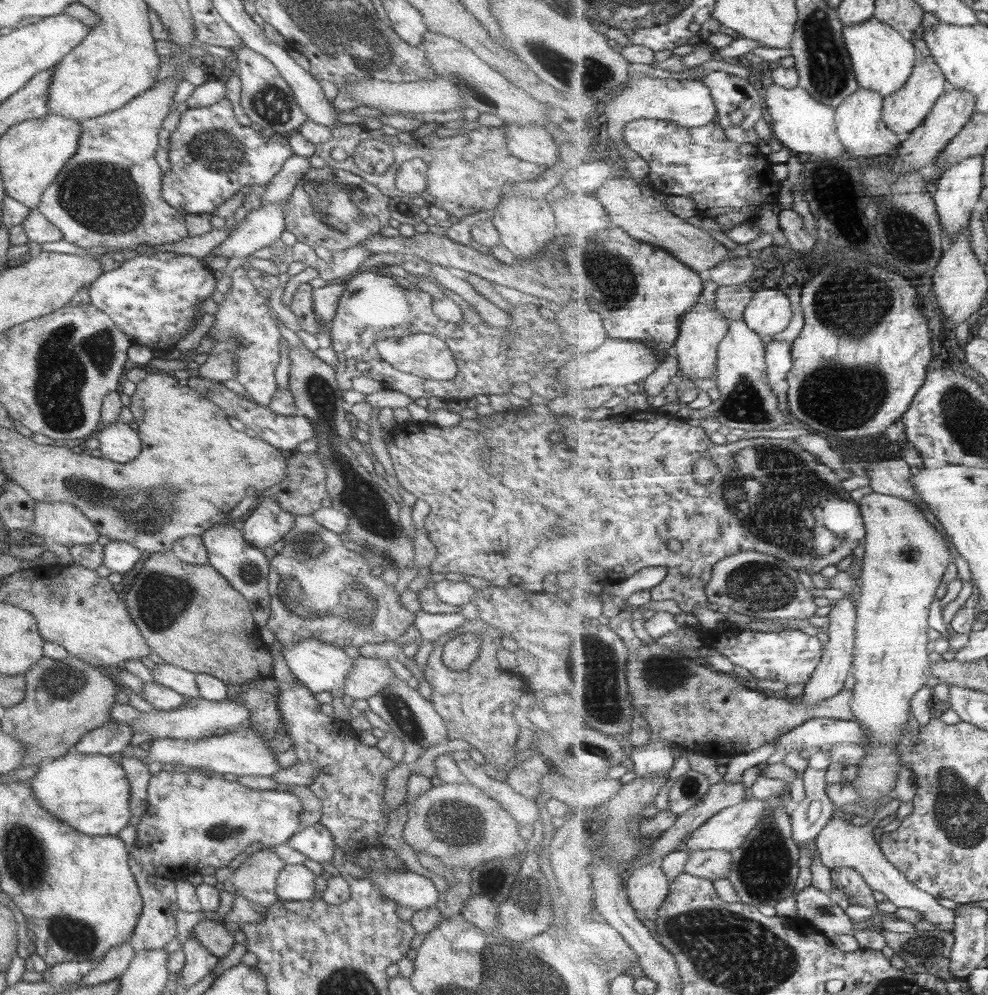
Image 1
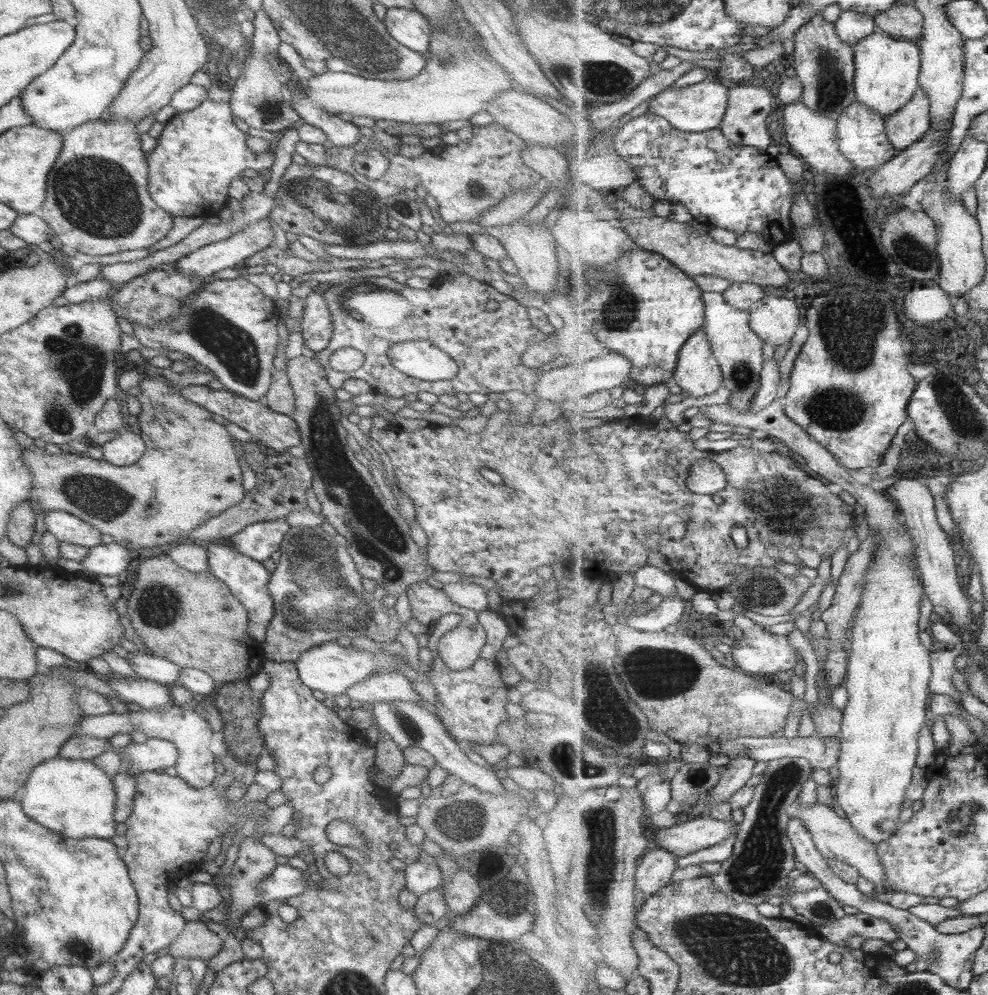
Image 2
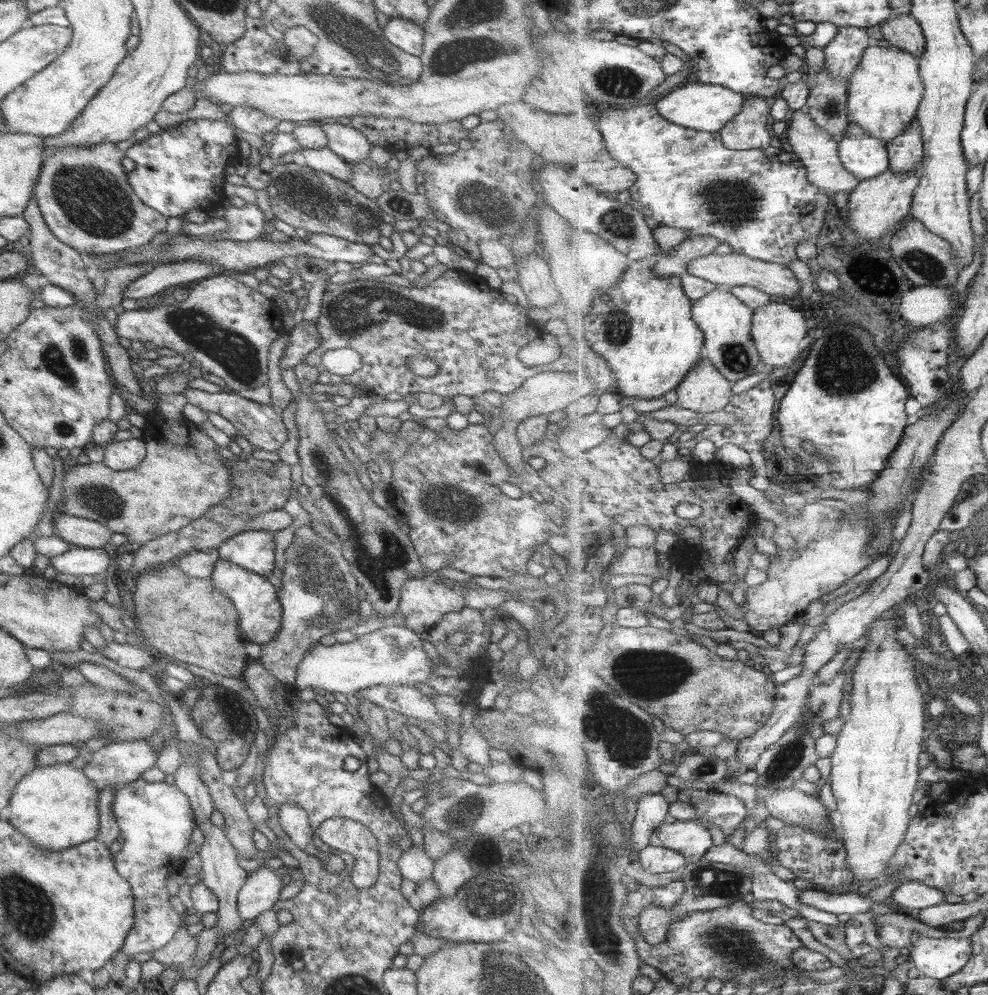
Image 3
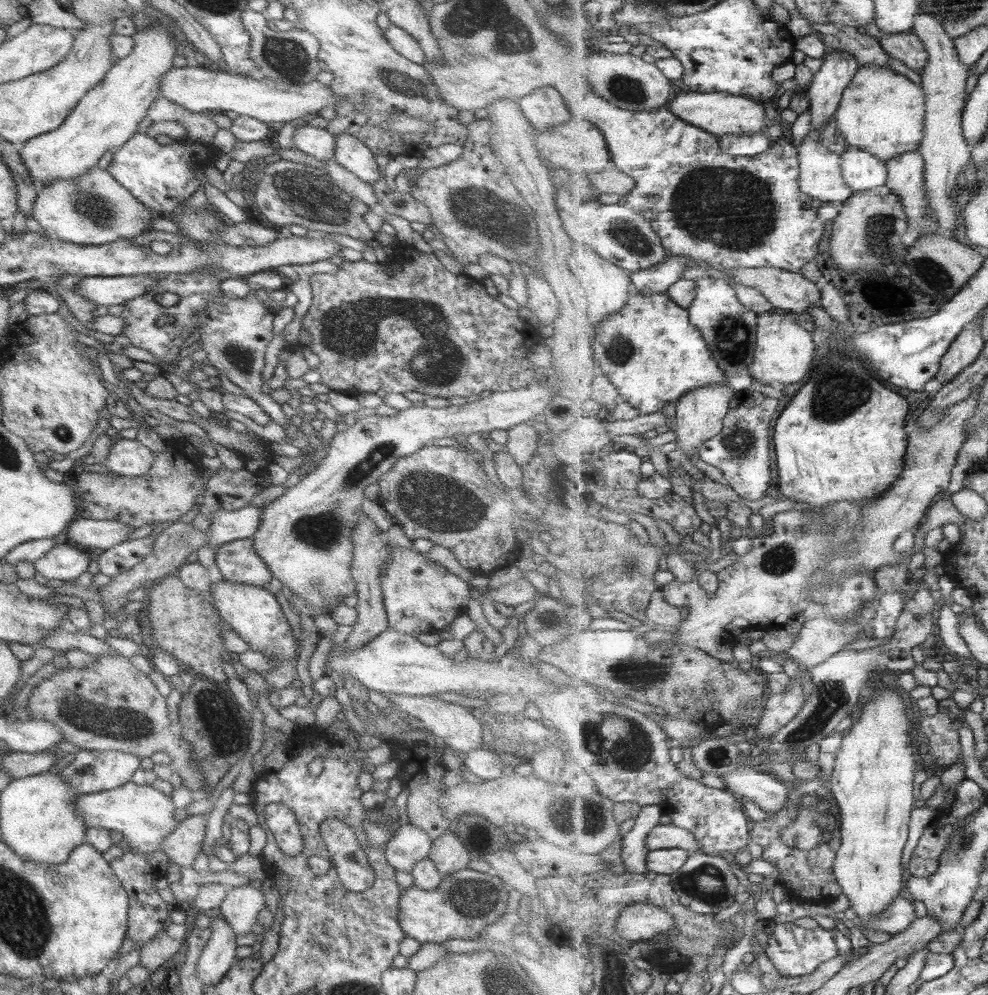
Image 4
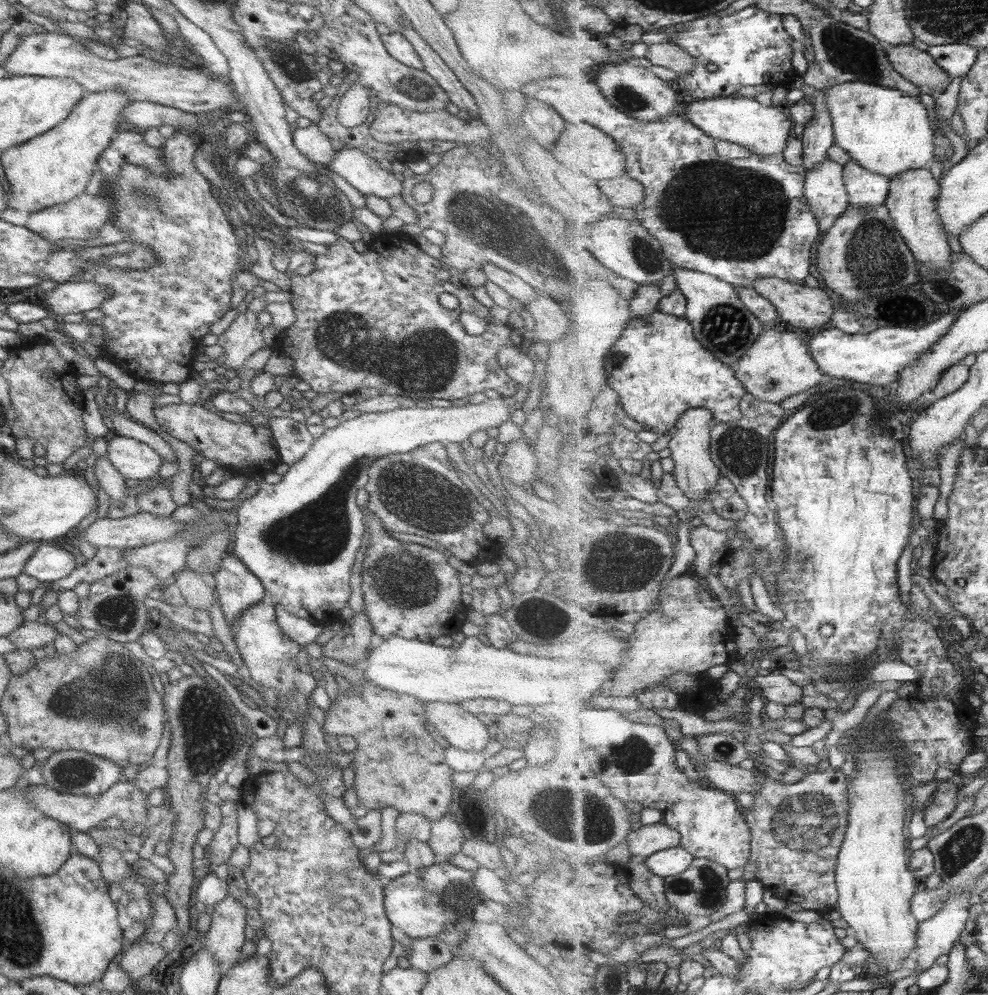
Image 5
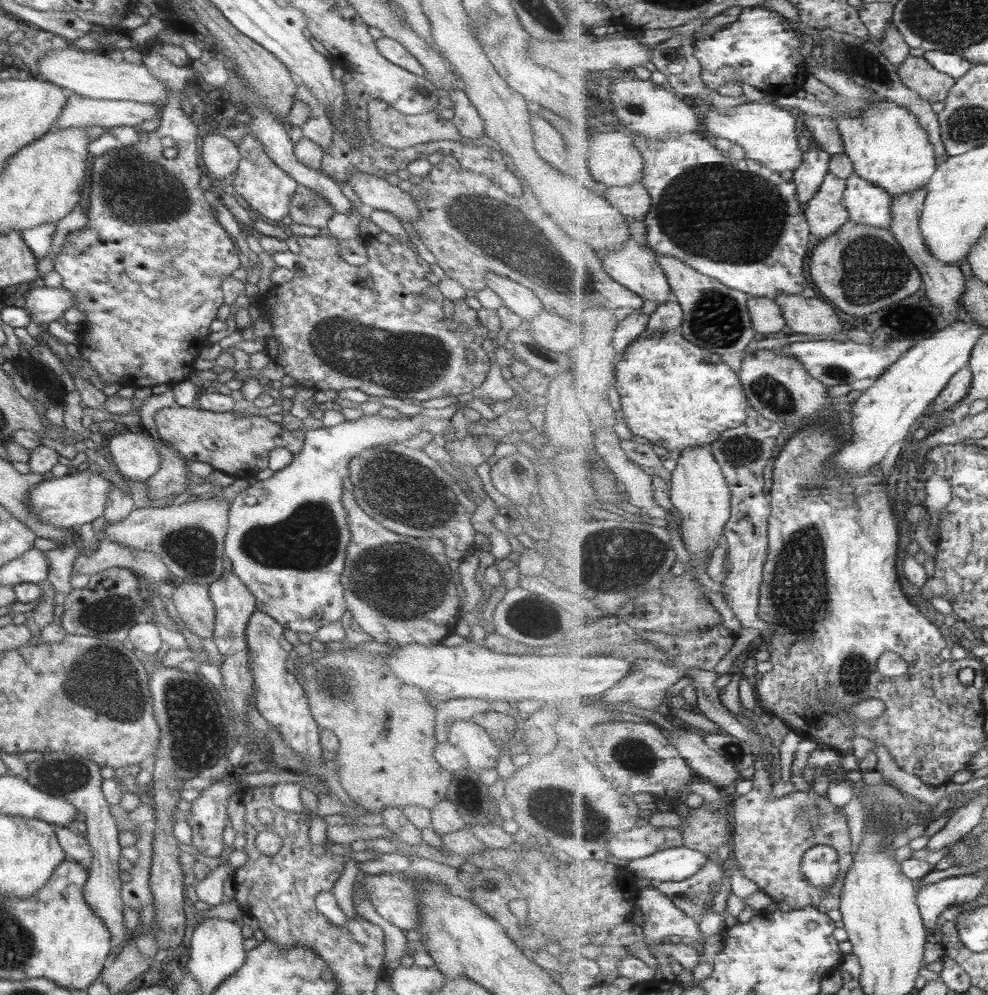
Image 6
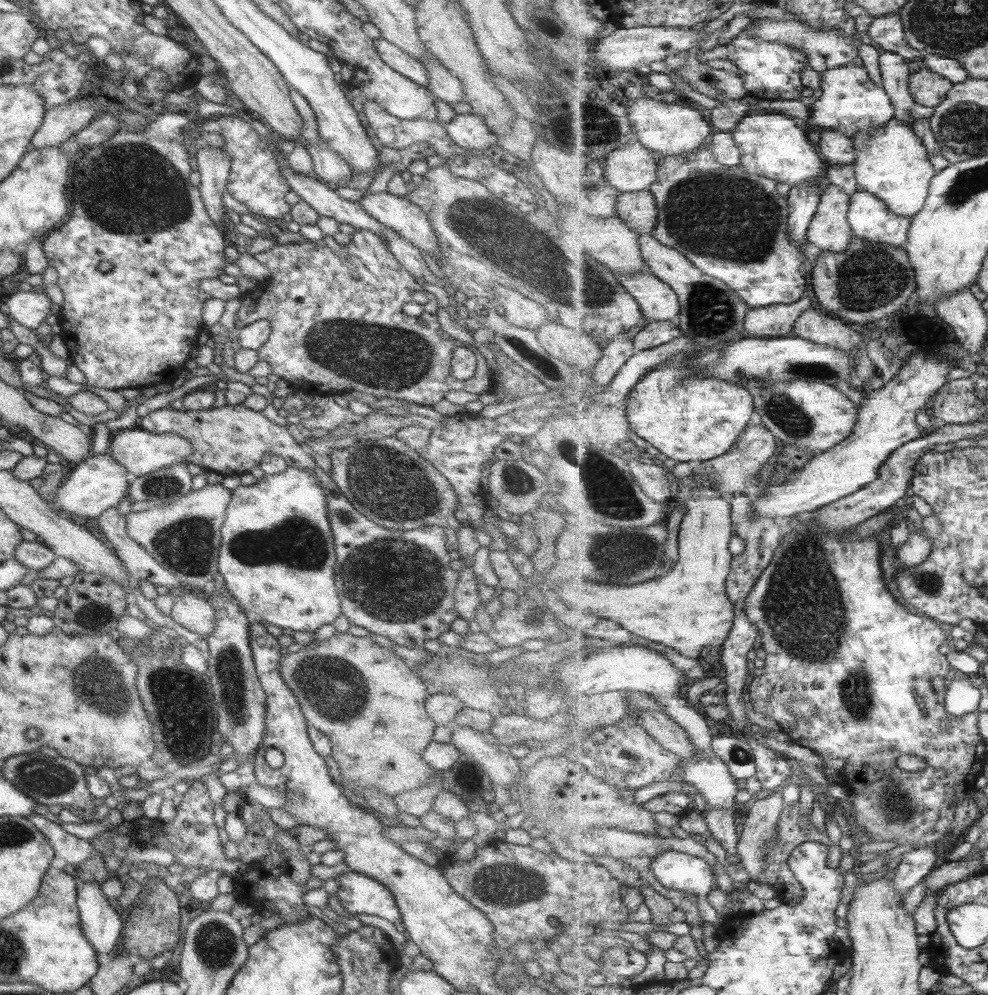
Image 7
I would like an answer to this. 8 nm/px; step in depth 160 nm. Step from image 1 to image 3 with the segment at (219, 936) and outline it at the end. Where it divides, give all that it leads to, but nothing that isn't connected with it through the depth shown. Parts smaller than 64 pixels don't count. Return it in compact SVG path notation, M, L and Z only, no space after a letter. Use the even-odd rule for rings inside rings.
M182 925L165 946L151 951L151 956L167 967L181 965L192 960L196 948L197 939L193 935L187 934Z

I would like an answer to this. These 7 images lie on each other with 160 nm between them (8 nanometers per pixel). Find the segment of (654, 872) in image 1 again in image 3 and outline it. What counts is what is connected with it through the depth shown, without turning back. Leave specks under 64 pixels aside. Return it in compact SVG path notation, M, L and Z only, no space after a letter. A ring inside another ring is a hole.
M647 846L638 855L641 865L649 872L663 874L682 870L688 863L683 854L659 846Z

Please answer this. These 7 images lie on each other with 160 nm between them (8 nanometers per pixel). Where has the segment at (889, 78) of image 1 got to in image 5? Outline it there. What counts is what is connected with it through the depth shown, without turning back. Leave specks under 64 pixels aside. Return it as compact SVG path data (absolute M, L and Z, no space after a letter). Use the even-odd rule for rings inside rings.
M842 82L829 88L825 102L830 106L834 120L836 143L847 150L858 163L877 174L887 175L890 179L910 168L928 167L935 156L936 133L931 128L929 110L921 98L909 96L895 87L872 82Z

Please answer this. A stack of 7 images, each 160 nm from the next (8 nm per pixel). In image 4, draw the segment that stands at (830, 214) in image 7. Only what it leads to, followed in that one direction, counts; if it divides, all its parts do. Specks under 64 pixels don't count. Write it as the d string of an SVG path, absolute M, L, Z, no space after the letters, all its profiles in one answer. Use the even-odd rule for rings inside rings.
M807 134L797 148L802 191L826 203L845 203L854 188L845 180L840 154Z

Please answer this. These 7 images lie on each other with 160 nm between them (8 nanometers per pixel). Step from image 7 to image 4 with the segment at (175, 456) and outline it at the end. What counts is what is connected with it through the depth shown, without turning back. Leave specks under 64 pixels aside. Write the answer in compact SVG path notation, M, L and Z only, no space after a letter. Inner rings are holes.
M117 437L102 460L102 465L114 475L138 477L148 474L153 455L135 439L124 440Z

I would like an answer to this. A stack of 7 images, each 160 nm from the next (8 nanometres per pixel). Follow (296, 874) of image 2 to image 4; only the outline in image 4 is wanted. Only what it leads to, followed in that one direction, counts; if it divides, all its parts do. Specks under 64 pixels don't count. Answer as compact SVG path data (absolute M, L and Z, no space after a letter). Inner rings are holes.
M251 885L230 887L225 891L224 897L218 906L217 914L223 918L223 922L229 926L229 930L236 935L245 935L251 932L251 927L255 925L257 914L265 905L265 898L261 889L253 888Z

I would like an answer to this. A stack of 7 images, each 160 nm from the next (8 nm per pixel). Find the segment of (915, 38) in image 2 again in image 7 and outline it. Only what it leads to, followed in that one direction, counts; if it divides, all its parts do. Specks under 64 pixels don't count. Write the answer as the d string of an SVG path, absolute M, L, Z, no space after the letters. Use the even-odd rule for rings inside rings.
M922 65L920 69L910 74L910 92L918 103L923 106L939 106L947 100L947 96L953 89L954 82L937 74L934 70Z

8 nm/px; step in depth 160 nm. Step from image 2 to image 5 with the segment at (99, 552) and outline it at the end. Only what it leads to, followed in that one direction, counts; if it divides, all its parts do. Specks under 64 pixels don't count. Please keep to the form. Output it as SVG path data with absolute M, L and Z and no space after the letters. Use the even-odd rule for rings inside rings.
M39 543L35 552L25 561L21 573L50 584L65 578L78 564L78 560L56 543Z

